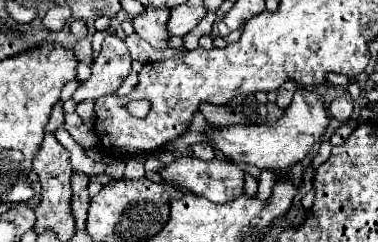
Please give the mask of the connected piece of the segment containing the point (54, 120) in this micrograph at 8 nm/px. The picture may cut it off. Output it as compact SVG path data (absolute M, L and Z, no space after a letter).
M60 101L54 105L54 111L52 111L52 117L50 117L50 121L46 123L46 133L56 133L60 127L64 125L64 109L62 109L62 105L60 105Z

